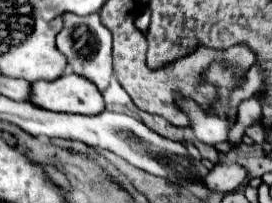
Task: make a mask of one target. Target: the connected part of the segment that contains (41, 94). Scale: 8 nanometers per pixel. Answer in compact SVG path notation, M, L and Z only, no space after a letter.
M76 73L62 75L56 81L38 81L30 93L34 105L50 111L98 115L104 111L104 97L98 87Z

